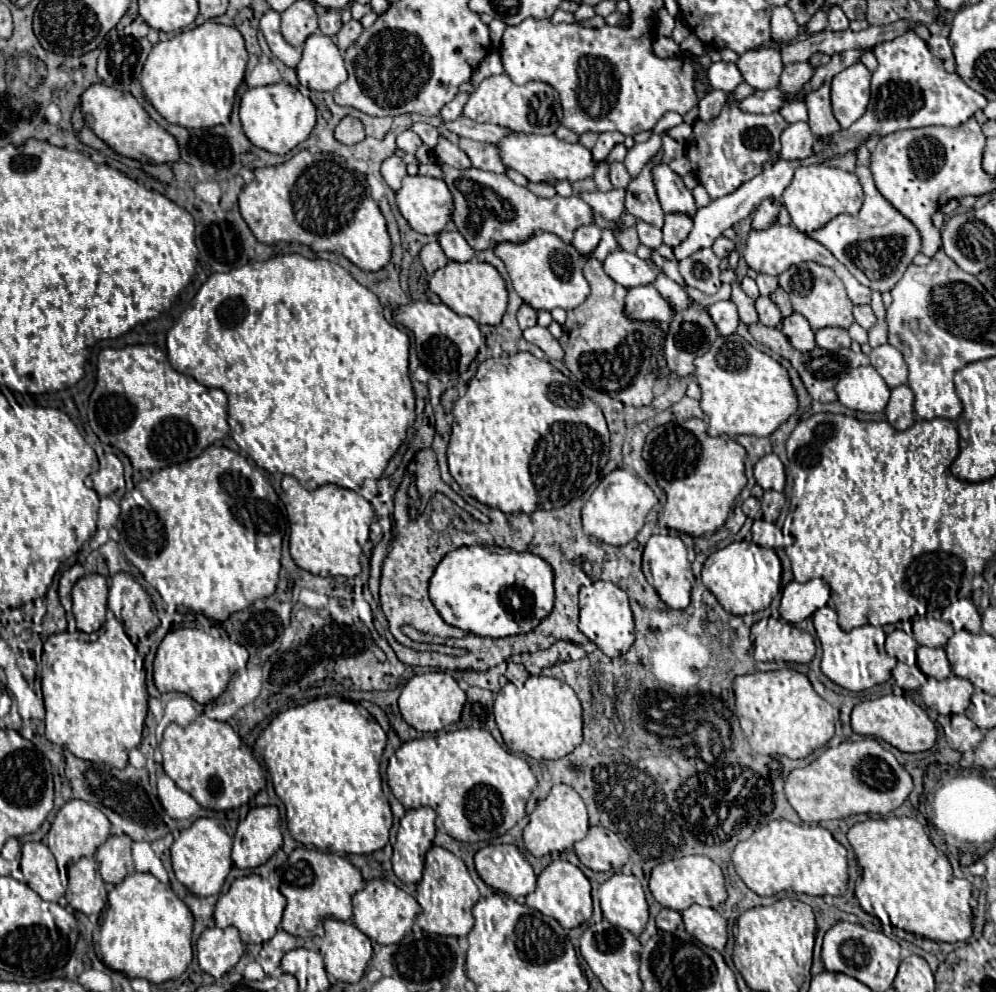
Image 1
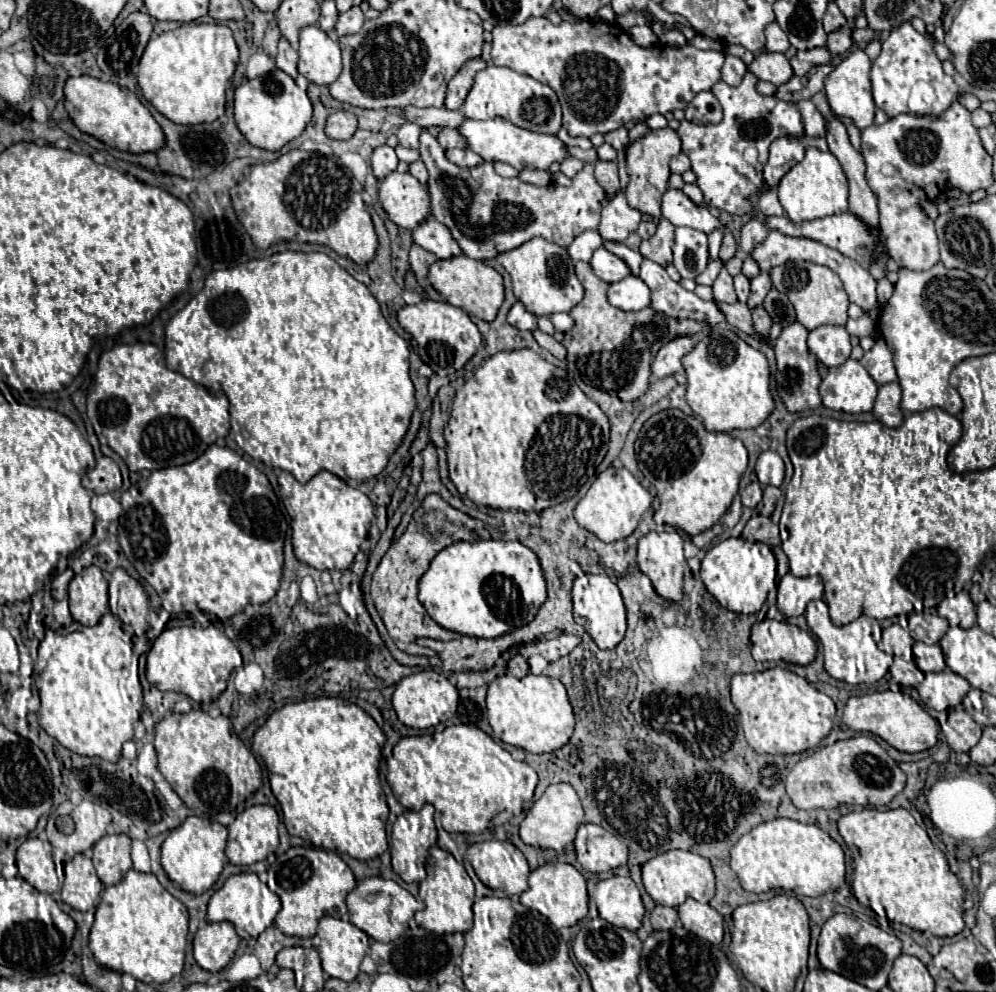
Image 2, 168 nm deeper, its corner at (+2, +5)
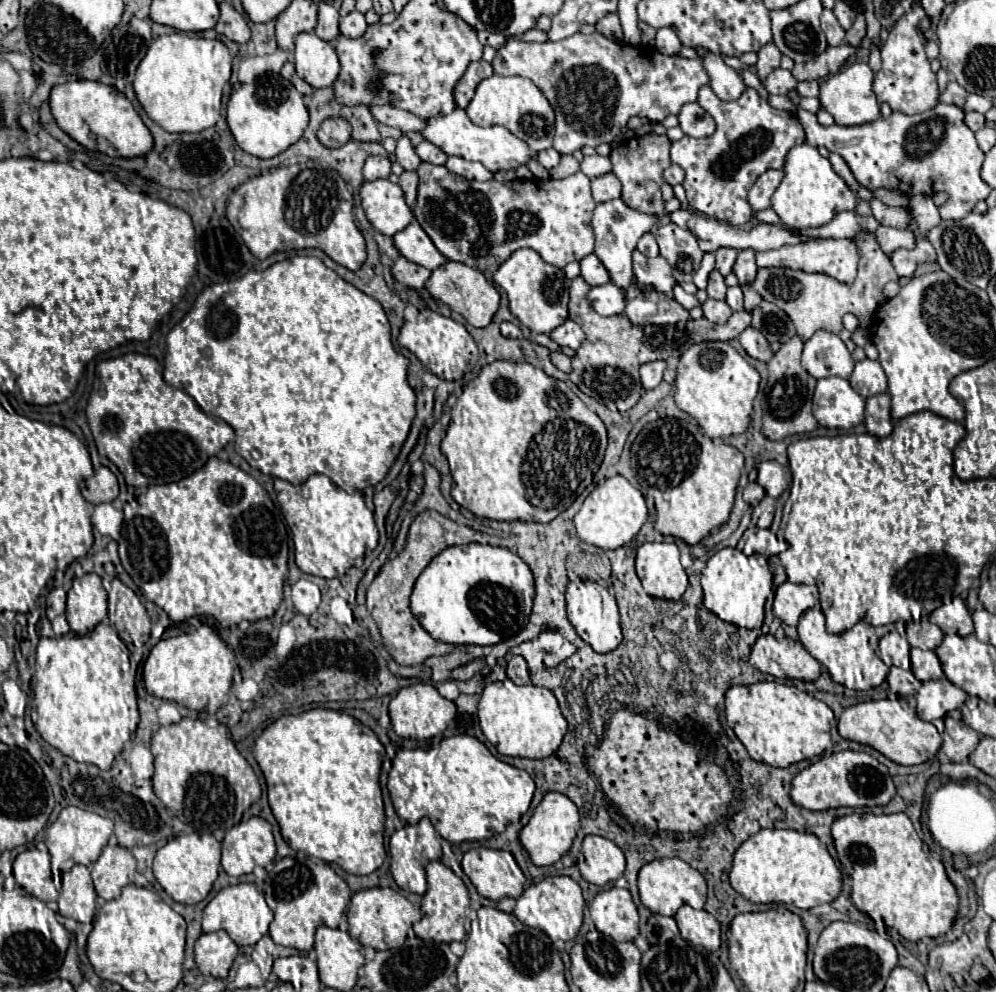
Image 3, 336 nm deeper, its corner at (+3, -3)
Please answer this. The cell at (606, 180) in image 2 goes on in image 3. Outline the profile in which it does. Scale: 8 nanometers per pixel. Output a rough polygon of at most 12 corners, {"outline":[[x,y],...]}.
{"outline":[[612,172],[592,180],[596,202],[620,198],[618,178]]}

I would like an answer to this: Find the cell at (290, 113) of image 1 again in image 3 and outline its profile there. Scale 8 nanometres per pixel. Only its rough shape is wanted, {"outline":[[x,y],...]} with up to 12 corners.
{"outline":[[280,74],[232,92],[238,146],[274,158],[308,126],[302,94]]}

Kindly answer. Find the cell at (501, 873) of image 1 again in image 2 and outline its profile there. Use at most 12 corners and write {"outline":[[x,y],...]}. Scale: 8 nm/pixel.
{"outline":[[511,842],[473,844],[467,858],[493,890],[521,894],[529,864]]}

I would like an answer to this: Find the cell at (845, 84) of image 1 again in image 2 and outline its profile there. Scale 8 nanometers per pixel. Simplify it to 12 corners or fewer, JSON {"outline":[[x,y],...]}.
{"outline":[[853,50],[825,78],[837,116],[873,124],[871,60]]}

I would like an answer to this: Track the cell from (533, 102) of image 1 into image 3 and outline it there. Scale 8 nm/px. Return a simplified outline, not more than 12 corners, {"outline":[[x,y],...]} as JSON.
{"outline":[[490,76],[466,108],[534,152],[552,148],[554,110],[522,76]]}

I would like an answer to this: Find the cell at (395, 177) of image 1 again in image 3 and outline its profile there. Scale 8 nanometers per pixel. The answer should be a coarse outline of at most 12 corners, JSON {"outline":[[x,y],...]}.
{"outline":[[370,156],[364,162],[364,180],[390,176],[390,160]]}

